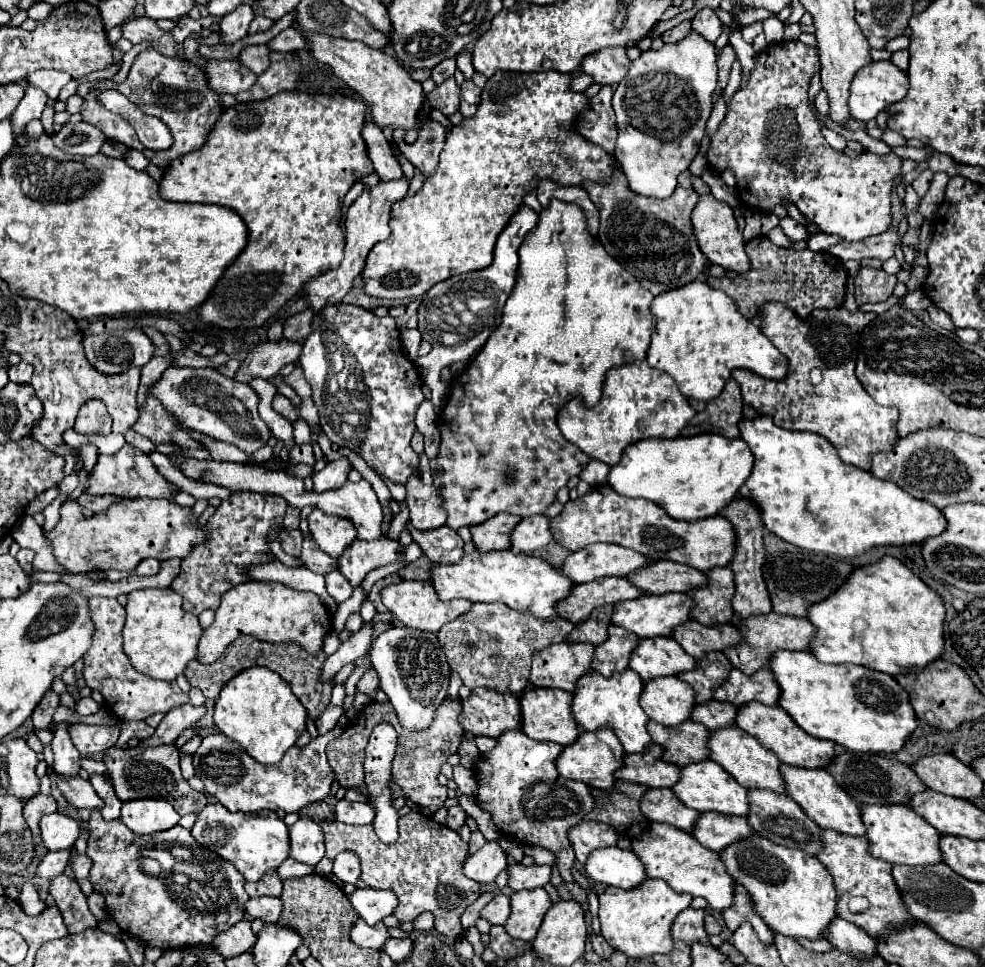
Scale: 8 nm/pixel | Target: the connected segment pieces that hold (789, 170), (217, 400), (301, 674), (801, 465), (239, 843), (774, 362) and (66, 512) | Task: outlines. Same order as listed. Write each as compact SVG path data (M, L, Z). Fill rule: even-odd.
M782 41L782 43L776 43L776 45L768 45L758 57L756 57L756 65L754 69L750 71L750 79L744 87L740 87L734 97L730 99L728 103L728 113L724 117L724 121L720 123L718 131L712 135L712 141L710 141L710 149L706 153L706 159L708 159L708 165L722 173L726 169L730 169L736 177L736 185L738 185L738 193L740 193L740 199L746 207L750 209L760 209L760 211L772 211L776 205L782 205L784 201L788 203L794 203L798 207L798 211L812 223L818 225L818 229L822 233L828 233L828 235L838 235L842 237L842 241L862 241L866 237L872 237L872 235L880 235L884 233L888 227L890 227L890 193L892 193L892 185L894 185L894 177L900 175L900 167L902 167L902 159L896 155L896 153L890 153L890 155L876 155L876 153L870 153L870 151L862 151L856 159L850 159L846 157L844 153L832 149L826 139L822 137L820 133L820 125L814 117L814 113L810 111L808 107L808 85L810 85L810 79L812 75L818 73L818 55L812 47L800 43L800 41Z
M168 367L162 377L148 387L148 395L156 397L162 407L166 407L166 411L180 421L182 427L224 443L232 443L248 455L264 447L272 437L268 425L258 415L258 393L246 383L220 375L216 369Z
M242 635L238 637L234 643L228 645L226 653L212 665L202 665L198 663L196 659L188 663L186 671L184 671L184 677L188 679L188 683L192 687L198 687L208 699L216 699L222 685L228 683L234 675L238 675L242 669L248 669L248 667L266 667L270 671L276 671L284 681L290 683L294 695L300 699L300 703L306 707L308 715L312 719L320 717L322 711L328 707L330 703L330 693L332 693L332 681L324 683L320 681L320 669L322 669L322 663L324 663L326 655L320 653L318 657L312 657L310 653L306 653L302 647L298 645L274 645L274 643L264 643L264 641L258 641L254 637L248 637L248 635Z
M758 415L754 419L740 421L740 439L750 447L754 455L754 469L746 483L740 487L740 497L756 503L764 527L776 537L796 547L832 555L832 557L854 557L868 551L874 545L908 545L920 543L926 537L940 535L946 529L946 519L934 505L910 497L892 481L870 477L868 471L846 465L840 461L834 445L822 435L810 431L788 431L776 427L772 417Z
M210 803L198 813L198 819L190 833L200 845L234 863L234 867L244 875L246 881L258 881L270 869L278 869L290 853L288 827L276 815L276 811L232 813L220 803Z
M692 281L690 285L682 285L678 289L670 289L668 293L656 295L650 311L656 317L656 335L652 335L648 349L648 363L656 369L666 371L678 383L680 393L688 399L710 401L718 397L732 369L750 369L766 379L784 379L784 375L788 373L788 359L764 337L754 321L738 313L738 307L724 291L716 291L708 283Z
M134 499L112 503L106 513L86 517L76 501L66 501L60 507L60 521L44 535L52 545L52 553L58 565L70 573L90 571L130 571L140 561L154 557L158 561L172 557L186 557L194 545L202 543L206 529L198 525L192 509L180 507L168 499Z

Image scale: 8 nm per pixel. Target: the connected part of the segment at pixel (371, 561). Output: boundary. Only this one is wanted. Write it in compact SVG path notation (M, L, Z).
M388 537L378 539L378 541L356 539L338 559L338 565L340 565L340 573L348 579L348 583L352 587L360 587L368 571L388 565L388 563L396 563L396 561L412 563L420 555L422 555L422 549L416 543L410 543L406 547L406 553L400 555L398 541L390 541Z

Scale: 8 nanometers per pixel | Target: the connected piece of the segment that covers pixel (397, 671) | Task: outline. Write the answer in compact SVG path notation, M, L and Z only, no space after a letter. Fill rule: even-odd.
M394 627L394 631L382 633L372 643L370 657L374 669L380 675L380 687L388 695L388 701L392 703L400 725L414 731L428 729L438 705L448 693L450 683L450 667L436 633Z

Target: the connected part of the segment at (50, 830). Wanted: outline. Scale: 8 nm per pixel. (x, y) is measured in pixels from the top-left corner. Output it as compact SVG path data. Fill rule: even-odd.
M50 813L40 819L40 837L48 851L70 849L80 835L78 823L62 813Z

